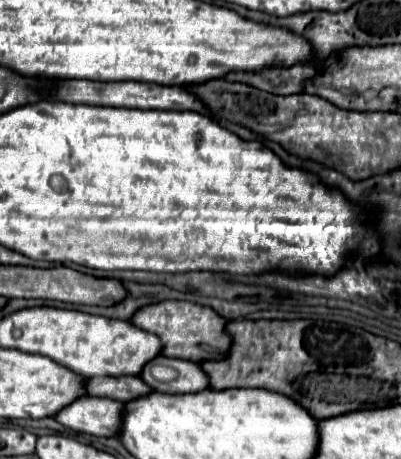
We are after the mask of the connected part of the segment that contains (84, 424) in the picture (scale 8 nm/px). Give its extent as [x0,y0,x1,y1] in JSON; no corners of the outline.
[54,397,124,437]

